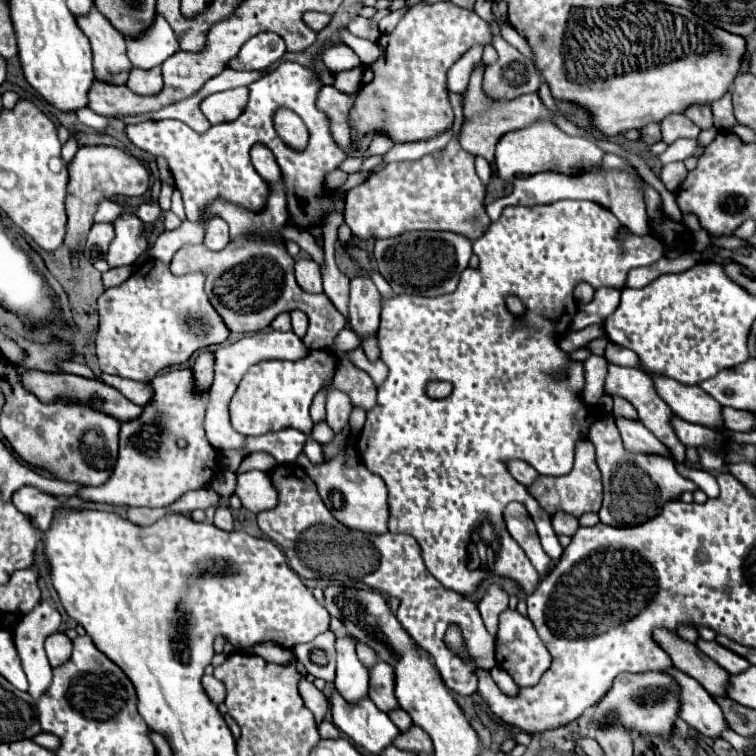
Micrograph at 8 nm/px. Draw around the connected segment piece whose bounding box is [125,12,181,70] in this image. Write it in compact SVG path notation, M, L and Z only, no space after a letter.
M159 12L155 14L155 20L147 30L143 30L137 36L125 36L127 40L127 56L135 68L151 70L155 66L161 66L169 56L179 52L179 40Z

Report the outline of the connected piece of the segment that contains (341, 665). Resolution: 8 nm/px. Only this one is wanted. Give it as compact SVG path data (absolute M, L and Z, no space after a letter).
M341 636L335 642L337 648L337 690L349 702L355 702L367 696L369 690L369 670L357 660L355 640L349 636Z

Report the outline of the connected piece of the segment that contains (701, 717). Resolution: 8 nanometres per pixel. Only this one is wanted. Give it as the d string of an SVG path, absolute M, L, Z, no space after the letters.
M667 668L665 672L673 674L677 678L677 684L681 684L679 718L691 728L695 728L699 734L717 738L717 734L727 728L727 722L711 694L697 680L677 668Z

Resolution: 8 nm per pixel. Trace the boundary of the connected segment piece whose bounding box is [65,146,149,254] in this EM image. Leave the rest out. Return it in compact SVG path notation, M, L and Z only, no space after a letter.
M81 146L69 164L69 186L67 186L67 236L65 244L71 246L77 254L79 244L85 242L91 224L93 212L99 200L121 196L143 196L149 190L149 170L143 160L127 154L115 146Z

